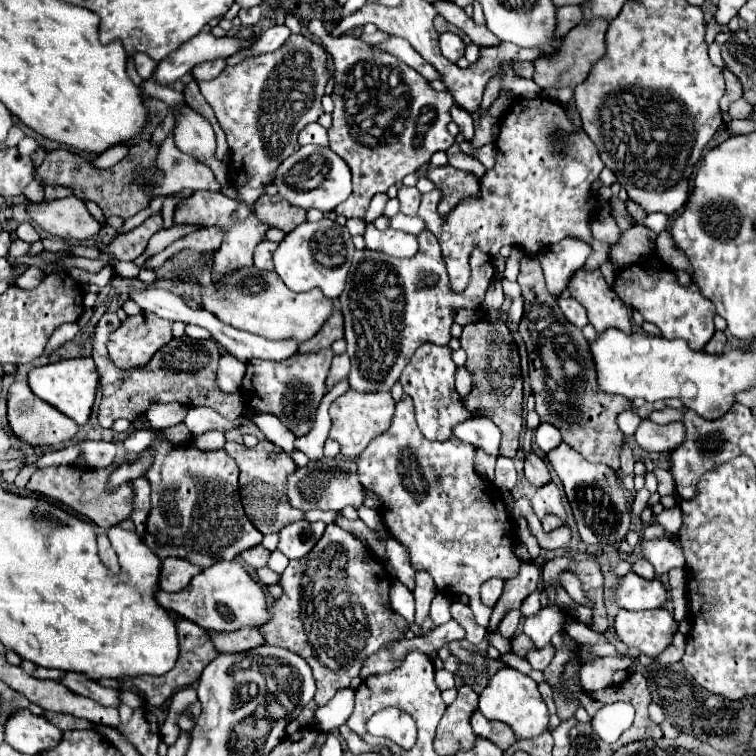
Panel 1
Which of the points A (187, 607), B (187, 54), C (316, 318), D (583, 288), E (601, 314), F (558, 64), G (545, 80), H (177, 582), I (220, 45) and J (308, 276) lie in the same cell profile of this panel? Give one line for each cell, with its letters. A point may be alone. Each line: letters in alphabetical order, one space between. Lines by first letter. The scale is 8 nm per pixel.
A
B I
C
D E
F G
H
J

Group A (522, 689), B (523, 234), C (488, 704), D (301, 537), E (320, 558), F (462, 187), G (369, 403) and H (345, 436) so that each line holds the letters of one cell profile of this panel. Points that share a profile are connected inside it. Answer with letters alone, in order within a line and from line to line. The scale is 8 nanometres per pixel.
A C
B
D
E
F
G H

